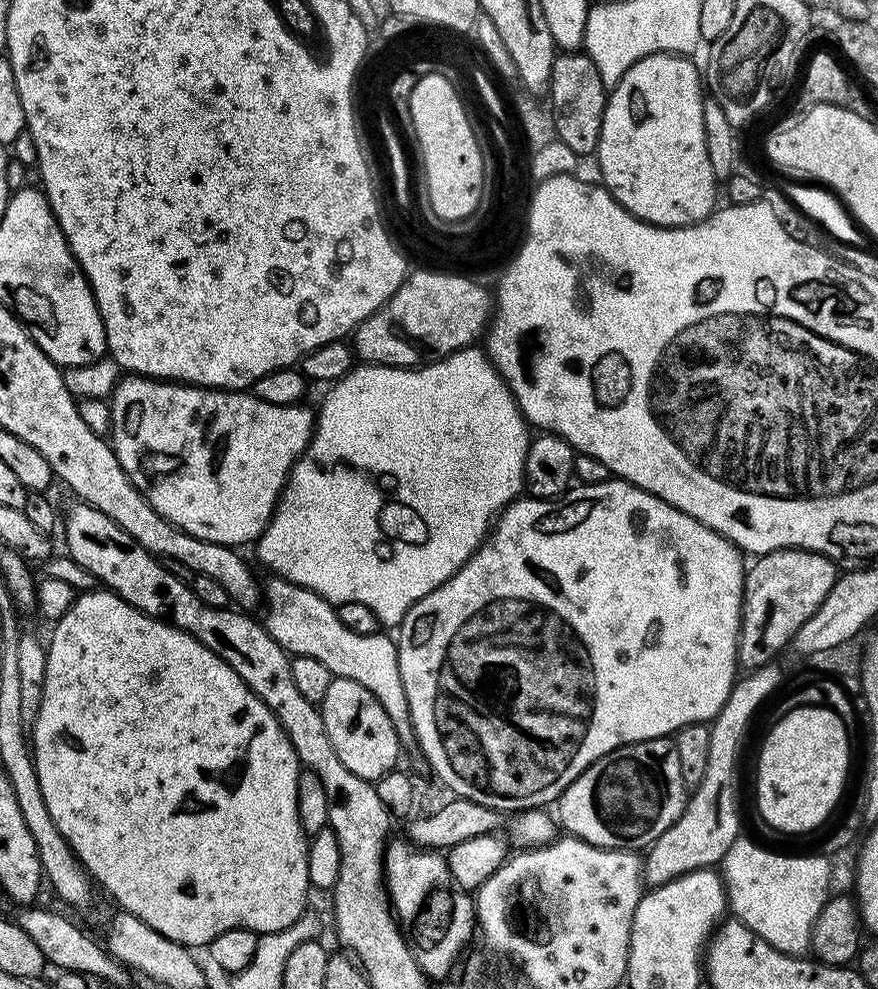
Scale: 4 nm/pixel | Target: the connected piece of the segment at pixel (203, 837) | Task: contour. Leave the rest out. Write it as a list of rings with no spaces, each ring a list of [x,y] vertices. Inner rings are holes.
[[[95,590],[79,593],[76,601],[70,606],[68,613],[61,620],[55,621],[53,628],[56,629],[52,632],[52,641],[47,641],[46,644],[48,661],[46,662],[46,678],[44,679],[42,702],[40,703],[36,723],[31,725],[30,728],[30,753],[36,766],[38,786],[41,787],[42,798],[45,799],[50,818],[53,819],[54,826],[57,827],[62,838],[72,848],[73,854],[91,879],[100,888],[101,886],[104,887],[120,903],[118,905],[123,911],[137,916],[142,922],[153,927],[154,930],[158,930],[158,934],[183,944],[189,950],[203,949],[211,940],[218,938],[218,934],[222,934],[226,930],[234,930],[235,928],[249,928],[250,931],[257,934],[286,930],[286,926],[293,924],[299,916],[305,915],[306,908],[304,908],[304,903],[308,900],[308,892],[310,893],[308,882],[308,845],[310,840],[305,835],[299,820],[298,788],[299,778],[302,775],[302,765],[296,757],[296,751],[290,742],[290,738],[286,738],[284,727],[280,725],[275,714],[248,689],[246,682],[242,682],[242,678],[238,678],[238,674],[234,674],[234,670],[229,664],[222,662],[222,658],[218,658],[218,654],[214,654],[214,650],[202,646],[202,642],[198,642],[193,636],[182,631],[181,628],[176,628],[174,625],[155,616],[148,616],[145,612],[139,612],[137,608],[130,606],[121,596],[116,595],[114,592]]]

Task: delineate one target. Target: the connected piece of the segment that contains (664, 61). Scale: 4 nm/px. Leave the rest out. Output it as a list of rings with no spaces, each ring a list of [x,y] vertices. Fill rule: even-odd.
[[[659,52],[634,62],[608,93],[602,134],[594,153],[595,159],[600,159],[599,179],[609,194],[630,214],[659,228],[699,224],[717,207],[718,181],[710,166],[710,154],[706,154],[706,134],[702,126],[706,92],[702,87],[701,69],[699,72],[688,60],[691,59],[684,54]]]

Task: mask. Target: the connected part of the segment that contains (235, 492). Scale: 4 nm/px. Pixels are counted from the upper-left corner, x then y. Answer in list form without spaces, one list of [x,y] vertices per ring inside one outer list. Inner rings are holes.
[[[125,375],[113,389],[110,403],[110,443],[114,454],[153,510],[194,538],[229,546],[259,541],[272,521],[284,483],[296,459],[311,442],[314,431],[313,409],[305,406],[279,408],[262,402],[248,390],[198,388],[194,384],[154,380],[150,376]],[[151,464],[169,464],[173,472],[160,472],[153,480],[148,480],[144,468]]]

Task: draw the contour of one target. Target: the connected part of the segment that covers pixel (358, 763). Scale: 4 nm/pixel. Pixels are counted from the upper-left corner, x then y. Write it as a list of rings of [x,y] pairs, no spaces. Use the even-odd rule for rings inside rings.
[[[337,676],[330,682],[330,690],[326,690],[326,698],[318,707],[330,746],[334,746],[338,758],[342,758],[342,766],[346,766],[350,774],[375,782],[397,767],[396,759],[402,751],[400,739],[386,710],[382,710],[378,698],[374,698],[366,686],[358,686],[358,682]]]

